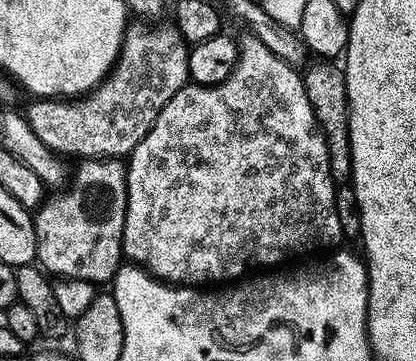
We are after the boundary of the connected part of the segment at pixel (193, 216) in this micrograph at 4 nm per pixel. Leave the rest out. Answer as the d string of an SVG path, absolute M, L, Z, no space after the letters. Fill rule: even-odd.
M245 35L243 37L244 41L240 44L240 56L237 44L232 40L224 39L217 38L210 42L197 44L191 49L189 58L191 83L193 85L201 84L204 88L187 86L182 89L162 110L161 116L154 122L145 140L133 150L126 164L128 169L128 213L124 231L125 257L135 267L142 268L156 279L173 286L198 289L203 289L205 286L228 286L233 282L243 281L253 270L276 270L287 265L284 263L294 259L295 256L308 256L311 252L324 252L327 248L339 249L343 245L340 243L345 243L346 240L342 230L342 221L338 219L338 206L336 205L338 185L330 170L330 154L326 146L326 138L318 126L314 106L310 106L303 75L286 62L282 62L282 58L276 57L256 36Z

